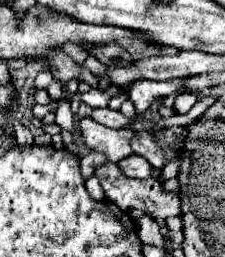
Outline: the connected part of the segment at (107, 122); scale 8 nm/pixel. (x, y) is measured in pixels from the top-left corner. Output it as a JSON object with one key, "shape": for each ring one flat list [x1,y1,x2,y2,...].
{"shape":[[93,108,93,112,89,114,93,120,97,120,97,124,103,124,107,128,120,129,125,128,136,119,128,119,119,110,111,110,111,108]]}

